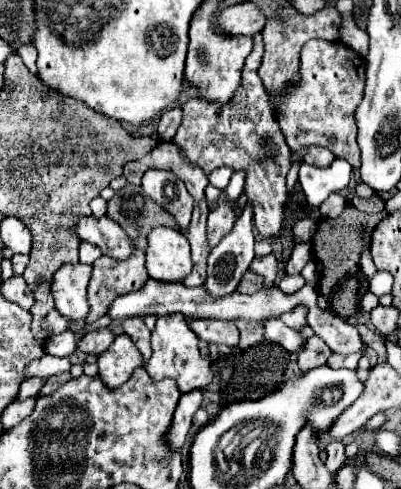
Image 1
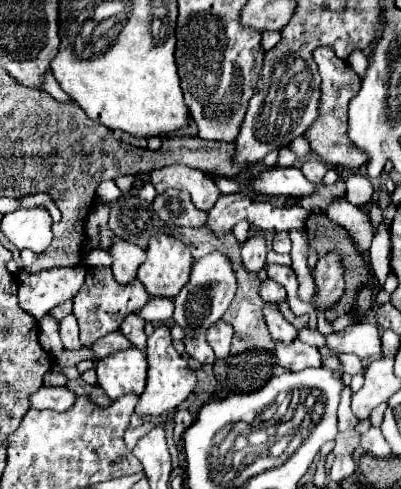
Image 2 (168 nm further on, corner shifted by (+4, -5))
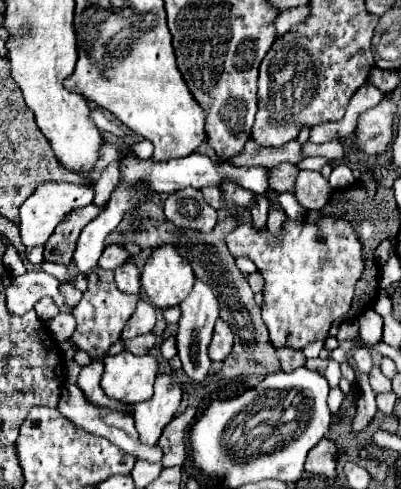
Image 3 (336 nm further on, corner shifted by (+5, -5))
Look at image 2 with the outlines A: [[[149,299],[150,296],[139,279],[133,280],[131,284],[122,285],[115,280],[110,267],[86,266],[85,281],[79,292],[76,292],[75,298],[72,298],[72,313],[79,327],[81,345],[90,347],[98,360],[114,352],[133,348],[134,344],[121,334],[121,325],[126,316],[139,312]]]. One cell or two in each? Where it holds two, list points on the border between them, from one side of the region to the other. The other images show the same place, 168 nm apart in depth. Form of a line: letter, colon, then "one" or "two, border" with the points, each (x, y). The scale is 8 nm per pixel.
A: two, border (119, 331), (111, 331), (89, 346)

